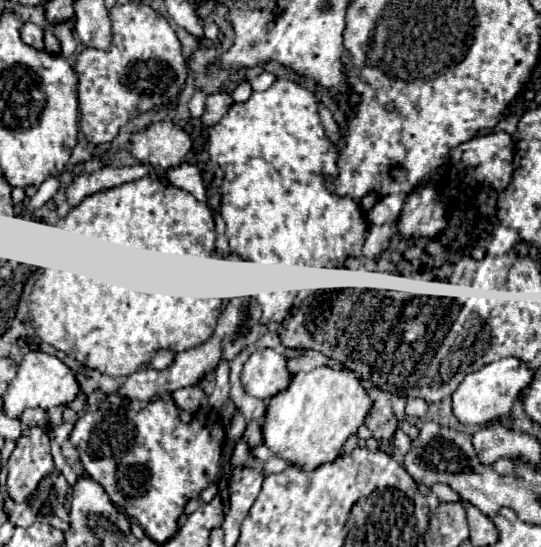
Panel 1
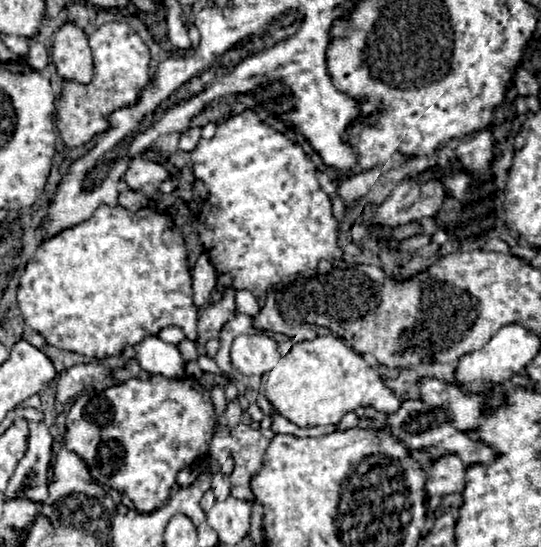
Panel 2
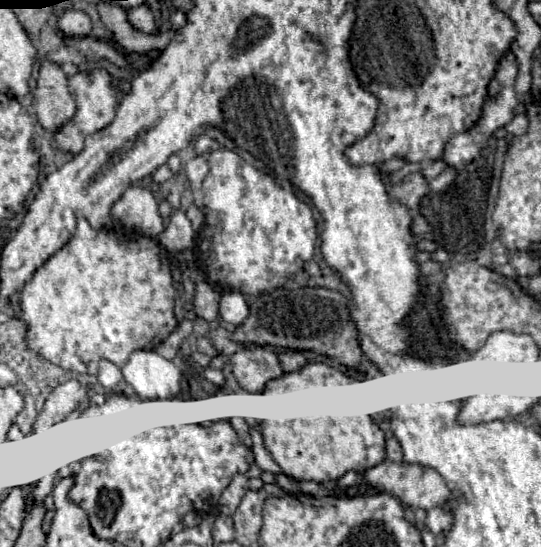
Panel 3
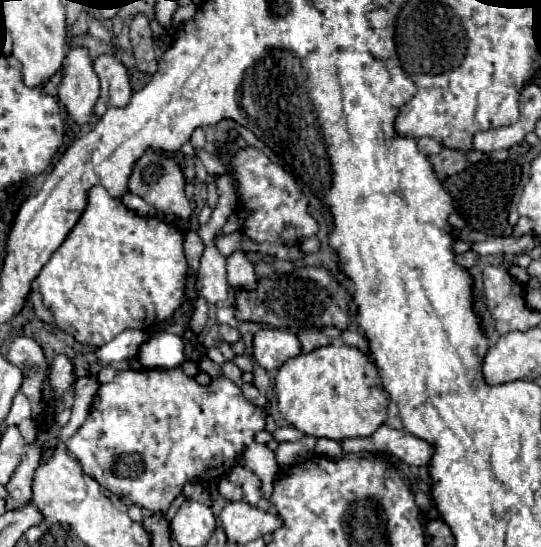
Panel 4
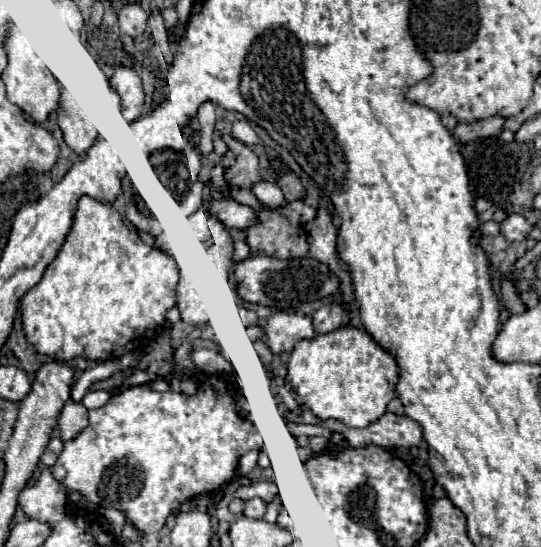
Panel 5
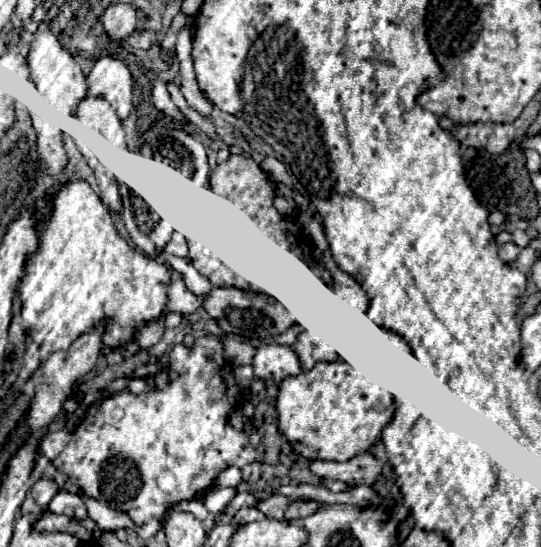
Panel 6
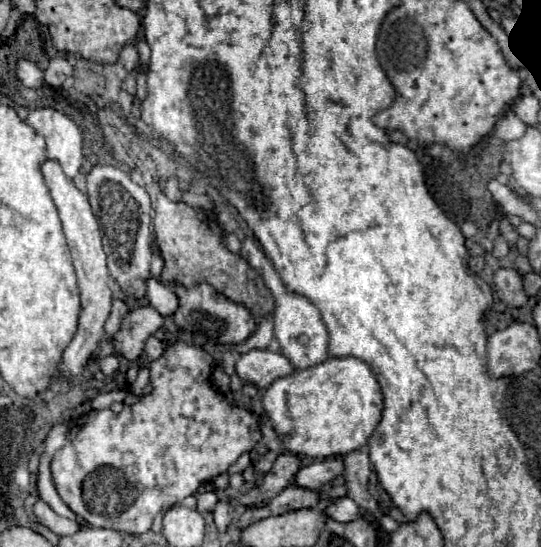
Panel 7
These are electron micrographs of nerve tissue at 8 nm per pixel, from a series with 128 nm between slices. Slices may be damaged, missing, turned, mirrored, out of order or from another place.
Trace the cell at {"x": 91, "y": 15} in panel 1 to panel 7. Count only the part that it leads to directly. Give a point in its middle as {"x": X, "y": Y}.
{"x": 84, "y": 237}

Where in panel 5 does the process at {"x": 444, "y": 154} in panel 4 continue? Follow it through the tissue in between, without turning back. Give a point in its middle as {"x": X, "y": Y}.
{"x": 486, "y": 129}

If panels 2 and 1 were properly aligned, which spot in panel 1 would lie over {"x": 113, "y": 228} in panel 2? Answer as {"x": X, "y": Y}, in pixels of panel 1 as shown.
{"x": 136, "y": 207}

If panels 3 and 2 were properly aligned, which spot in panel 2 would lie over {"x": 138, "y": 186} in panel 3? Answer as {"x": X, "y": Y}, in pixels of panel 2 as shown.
{"x": 153, "y": 166}

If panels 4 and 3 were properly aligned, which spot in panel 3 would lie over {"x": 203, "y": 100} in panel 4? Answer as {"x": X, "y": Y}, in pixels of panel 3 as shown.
{"x": 179, "y": 125}

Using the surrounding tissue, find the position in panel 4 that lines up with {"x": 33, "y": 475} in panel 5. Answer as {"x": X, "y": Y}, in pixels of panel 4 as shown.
{"x": 47, "y": 453}

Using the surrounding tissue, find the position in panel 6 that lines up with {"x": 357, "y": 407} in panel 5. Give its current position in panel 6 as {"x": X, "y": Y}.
{"x": 337, "y": 444}

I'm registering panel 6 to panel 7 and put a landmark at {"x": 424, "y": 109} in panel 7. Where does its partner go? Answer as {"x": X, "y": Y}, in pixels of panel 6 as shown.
{"x": 475, "y": 91}

